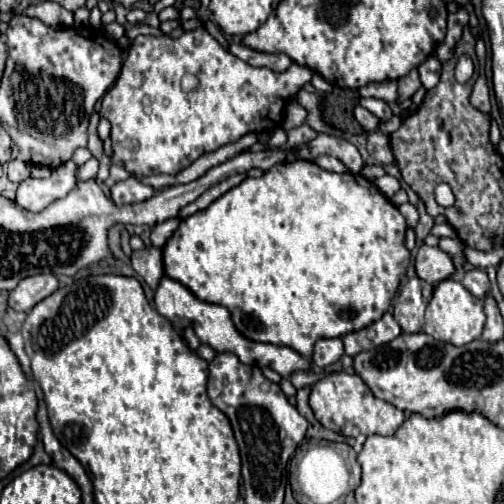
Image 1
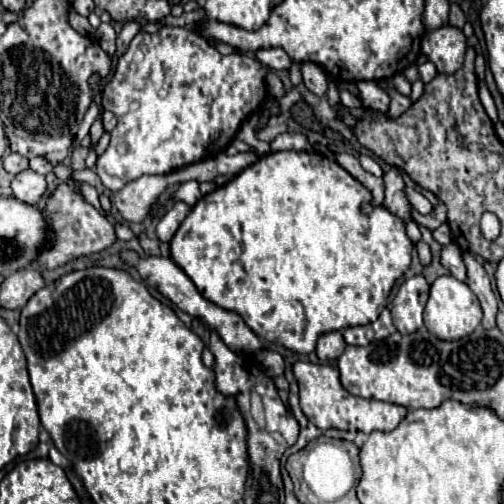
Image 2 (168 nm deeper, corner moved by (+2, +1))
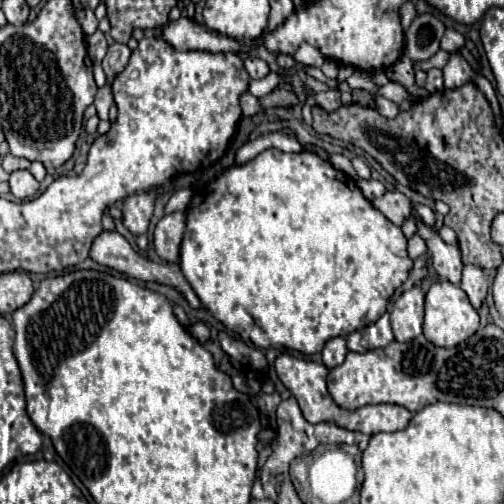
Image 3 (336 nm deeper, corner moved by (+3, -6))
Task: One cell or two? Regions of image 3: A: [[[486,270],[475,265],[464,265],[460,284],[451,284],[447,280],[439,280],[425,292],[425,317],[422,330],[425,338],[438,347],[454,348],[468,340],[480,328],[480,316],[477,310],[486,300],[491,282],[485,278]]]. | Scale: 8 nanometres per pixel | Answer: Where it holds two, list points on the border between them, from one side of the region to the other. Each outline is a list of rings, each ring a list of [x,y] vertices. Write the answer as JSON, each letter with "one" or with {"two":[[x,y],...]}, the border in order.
{"A":{"two":[[458,285],[468,298],[476,310]]}}

